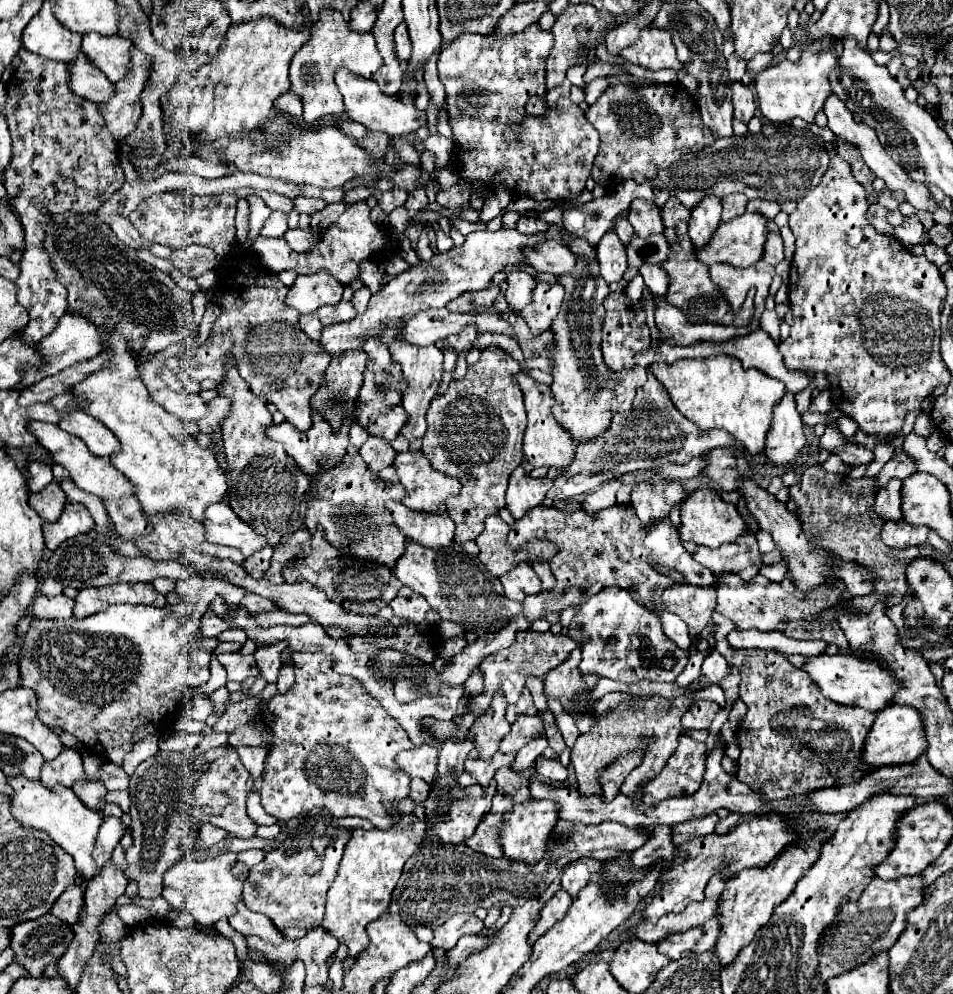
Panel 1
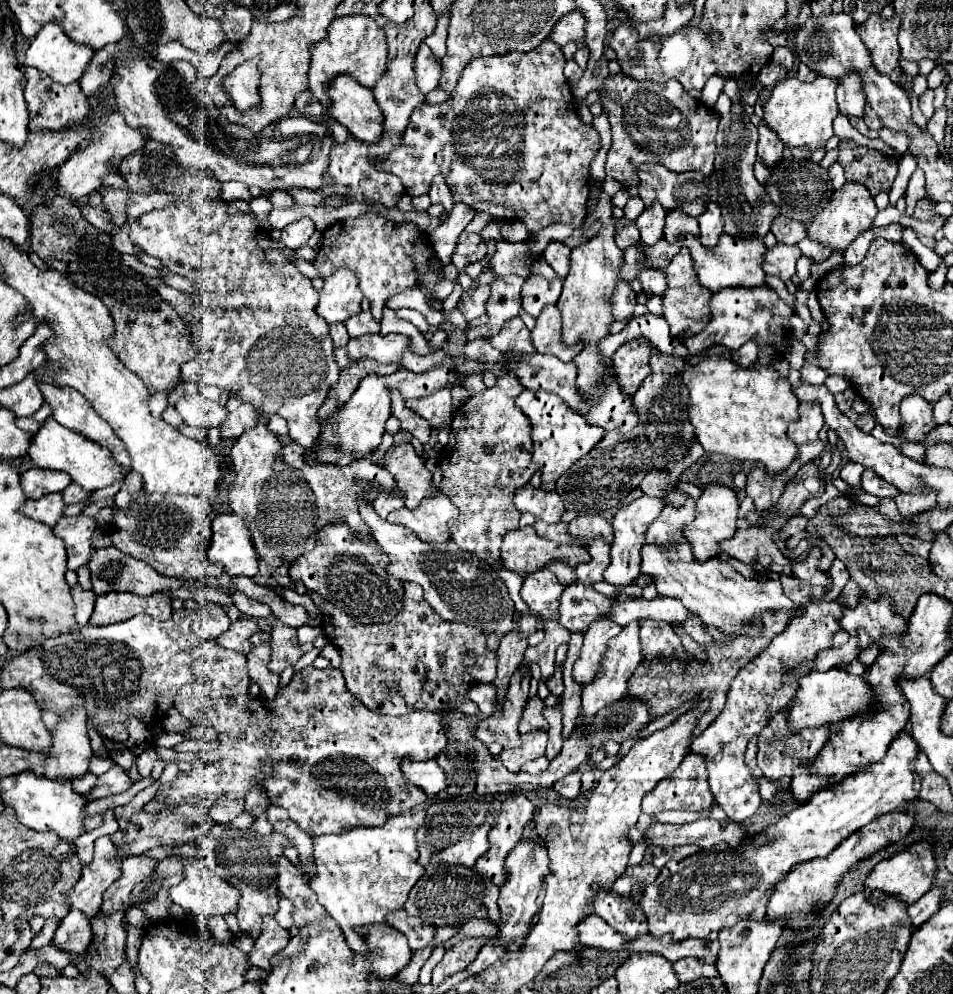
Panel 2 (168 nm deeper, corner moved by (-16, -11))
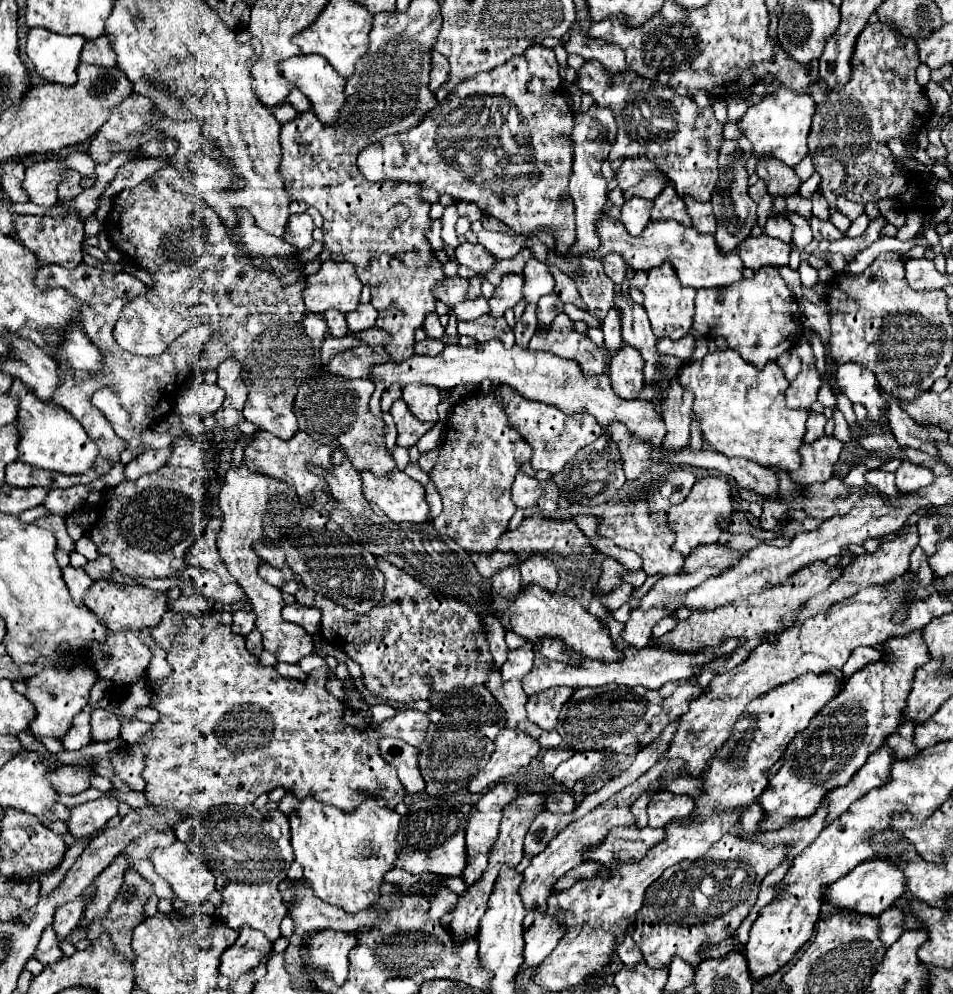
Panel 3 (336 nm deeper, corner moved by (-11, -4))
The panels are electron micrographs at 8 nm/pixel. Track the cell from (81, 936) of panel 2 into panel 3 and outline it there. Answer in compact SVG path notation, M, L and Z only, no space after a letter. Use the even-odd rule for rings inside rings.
M47 925L43 935L41 935L41 941L35 949L35 955L33 955L37 961L41 961L43 965L49 965L49 963L55 963L63 957L61 949L59 949L59 941L57 941L57 935L55 935L55 929L53 925Z

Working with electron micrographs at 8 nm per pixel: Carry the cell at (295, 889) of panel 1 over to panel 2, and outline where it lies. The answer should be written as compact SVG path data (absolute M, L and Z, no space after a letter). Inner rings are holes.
M262 920L262 930L258 940L254 942L254 948L248 952L248 962L250 966L262 968L262 970L272 970L270 958L272 954L278 954L284 950L284 946L290 940L290 932L284 930L278 922L274 920Z

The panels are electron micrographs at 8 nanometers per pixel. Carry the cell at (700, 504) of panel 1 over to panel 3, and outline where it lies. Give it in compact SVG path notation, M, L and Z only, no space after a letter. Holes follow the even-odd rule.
M703 477L703 479L699 479L693 485L687 499L681 505L671 507L667 511L669 527L677 533L673 549L679 551L681 555L689 555L699 543L715 543L719 539L719 535L723 533L723 529L719 525L719 519L729 519L729 517L731 517L729 483L721 477Z

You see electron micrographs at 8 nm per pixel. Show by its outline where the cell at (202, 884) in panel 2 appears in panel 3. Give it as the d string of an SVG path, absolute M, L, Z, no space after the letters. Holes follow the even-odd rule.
M175 841L169 847L157 847L151 853L155 873L161 875L173 889L173 893L195 905L203 905L215 891L213 873L191 853L191 849Z

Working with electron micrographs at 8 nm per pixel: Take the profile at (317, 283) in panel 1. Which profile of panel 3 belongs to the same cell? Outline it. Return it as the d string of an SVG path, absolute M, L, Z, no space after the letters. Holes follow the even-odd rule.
M329 259L321 265L317 275L307 277L303 299L313 313L325 313L329 307L349 313L359 305L361 287L363 283L359 283L353 263Z

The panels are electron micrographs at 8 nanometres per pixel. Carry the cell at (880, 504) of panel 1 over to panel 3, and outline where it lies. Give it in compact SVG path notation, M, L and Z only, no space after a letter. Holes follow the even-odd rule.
M909 461L901 463L901 467L895 471L895 485L901 493L915 493L923 487L927 487L929 483L933 483L933 473L927 467L919 467L913 465Z

